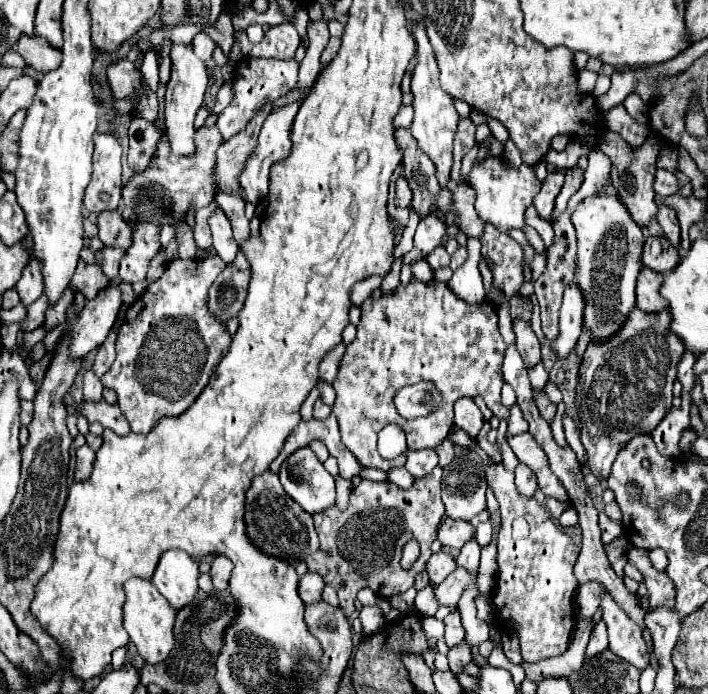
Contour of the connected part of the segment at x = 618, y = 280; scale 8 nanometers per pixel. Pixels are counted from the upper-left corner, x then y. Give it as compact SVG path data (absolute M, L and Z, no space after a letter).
M596 194L580 202L572 214L572 224L578 234L578 272L576 282L586 296L584 326L592 332L592 340L606 340L620 330L628 312L636 304L634 286L642 268L644 234L634 224L618 196Z

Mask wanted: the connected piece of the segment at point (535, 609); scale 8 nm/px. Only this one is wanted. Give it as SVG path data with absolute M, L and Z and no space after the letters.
M454 426L450 440L464 450L474 450L484 460L484 472L488 486L500 504L500 534L498 534L498 578L494 590L494 606L500 624L520 638L522 658L526 662L538 662L542 658L560 656L566 652L572 630L576 624L574 592L576 580L572 568L576 564L580 548L564 534L550 518L546 508L534 498L520 496L514 486L514 472L508 472L502 464L496 464L462 428Z

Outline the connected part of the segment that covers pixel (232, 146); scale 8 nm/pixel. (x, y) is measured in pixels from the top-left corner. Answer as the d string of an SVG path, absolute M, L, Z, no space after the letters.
M296 88L290 90L286 96L282 96L274 104L270 104L262 112L258 112L240 134L232 136L230 140L226 140L218 148L216 166L214 166L214 182L218 186L218 192L234 192L234 194L242 196L242 188L238 188L238 176L258 144L258 132L262 128L262 122L272 112L272 108L290 104L294 100L300 100L300 98L304 98L302 92L298 92Z

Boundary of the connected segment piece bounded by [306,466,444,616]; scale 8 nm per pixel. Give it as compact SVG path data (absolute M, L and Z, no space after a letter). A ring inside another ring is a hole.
M436 466L428 476L418 478L410 490L402 490L388 480L362 480L352 490L350 506L346 512L340 512L334 506L312 516L316 532L320 536L320 550L306 558L308 570L322 574L326 584L336 588L340 608L346 612L346 616L354 612L354 600L360 588L372 588L382 598L402 594L414 584L414 576L426 568L426 560L430 560L432 556L430 544L436 538L436 526L444 516L440 480L440 466ZM412 538L420 542L422 556L410 570L402 570L402 546Z

